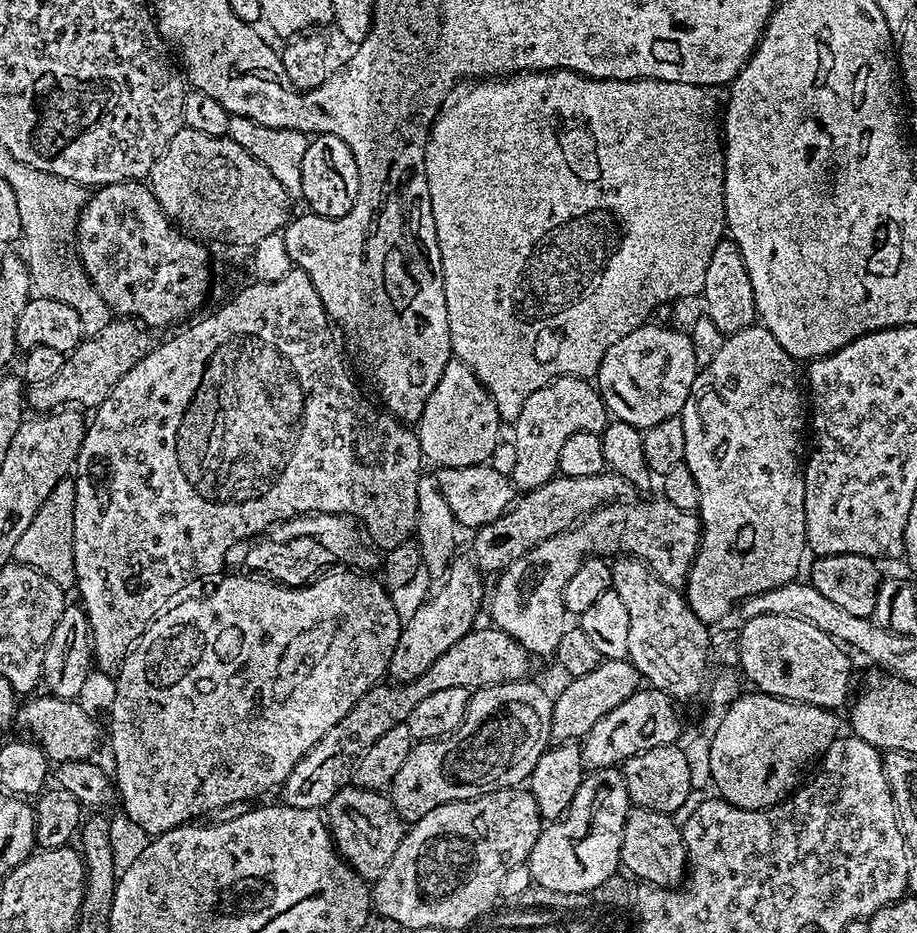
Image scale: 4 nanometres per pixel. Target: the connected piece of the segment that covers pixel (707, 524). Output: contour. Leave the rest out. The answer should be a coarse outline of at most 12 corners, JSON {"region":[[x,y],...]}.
{"region":[[725,339],[684,403],[712,626],[806,556],[797,361]]}

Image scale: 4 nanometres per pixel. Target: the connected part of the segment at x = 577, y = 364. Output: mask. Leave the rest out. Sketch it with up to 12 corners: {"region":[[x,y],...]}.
{"region":[[485,78],[424,144],[501,421],[699,297],[703,84]]}

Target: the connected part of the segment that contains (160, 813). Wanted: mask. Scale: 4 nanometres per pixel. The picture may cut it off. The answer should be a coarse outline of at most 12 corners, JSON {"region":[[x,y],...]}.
{"region":[[352,570],[225,575],[115,677],[149,837],[283,785],[402,631]]}

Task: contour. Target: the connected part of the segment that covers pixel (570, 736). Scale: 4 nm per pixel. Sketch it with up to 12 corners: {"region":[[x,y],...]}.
{"region":[[628,658],[601,659],[552,701],[551,739],[576,742],[641,687]]}

